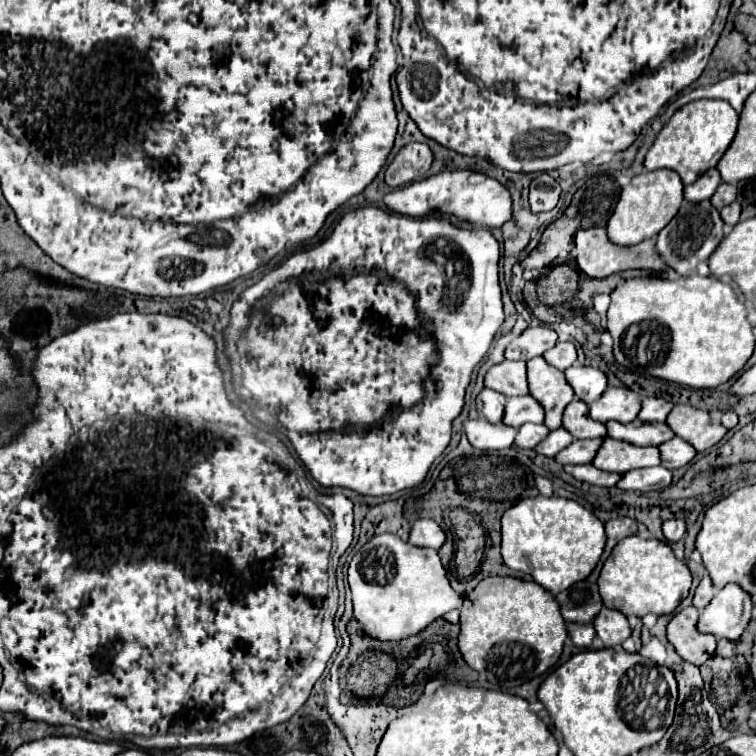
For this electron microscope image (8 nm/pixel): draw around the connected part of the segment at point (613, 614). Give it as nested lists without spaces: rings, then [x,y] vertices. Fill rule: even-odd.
[[[603,607],[599,611],[599,615],[593,621],[593,627],[605,647],[617,647],[631,635],[631,627],[627,623],[627,617],[621,615],[619,611],[613,611],[607,607]]]

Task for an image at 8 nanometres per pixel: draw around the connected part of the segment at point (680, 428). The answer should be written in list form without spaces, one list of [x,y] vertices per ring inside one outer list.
[[[675,405],[665,423],[677,437],[685,439],[699,453],[717,445],[727,433],[727,429],[721,423],[713,421],[707,411],[695,409],[691,405]]]

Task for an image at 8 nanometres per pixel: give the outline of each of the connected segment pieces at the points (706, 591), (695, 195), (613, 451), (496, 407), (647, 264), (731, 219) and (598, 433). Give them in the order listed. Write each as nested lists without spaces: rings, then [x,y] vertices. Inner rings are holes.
[[[705,575],[699,583],[699,587],[695,589],[695,597],[693,597],[693,607],[697,607],[699,611],[707,607],[707,603],[713,599],[715,591],[713,591],[713,585],[711,585],[711,579],[709,575]]]
[[[709,169],[709,173],[705,173],[705,177],[699,177],[693,185],[687,185],[683,191],[683,197],[687,201],[703,201],[703,199],[711,199],[711,195],[715,193],[717,185],[721,183],[719,171],[717,169]]]
[[[603,439],[601,449],[597,451],[597,457],[593,459],[593,465],[601,471],[613,471],[613,473],[627,473],[631,469],[641,467],[653,467],[659,465],[659,449],[657,447],[637,447],[625,441],[617,439]]]
[[[483,389],[477,395],[477,411],[489,421],[489,423],[501,423],[503,419],[503,411],[505,411],[505,395],[491,391],[491,389]]]
[[[603,227],[579,229],[575,233],[575,261],[585,275],[595,279],[603,279],[603,277],[609,277],[611,273],[625,271],[625,269],[651,269],[651,271],[665,269],[663,259],[655,251],[655,239],[647,239],[633,247],[619,247],[607,239],[607,233]]]
[[[735,201],[733,205],[727,205],[721,209],[721,219],[727,223],[727,225],[737,225],[739,221],[739,215],[741,215],[741,205]]]
[[[573,399],[571,405],[565,407],[563,427],[575,439],[597,439],[597,437],[605,437],[605,433],[607,433],[603,423],[593,421],[589,417],[589,407],[581,399]]]

